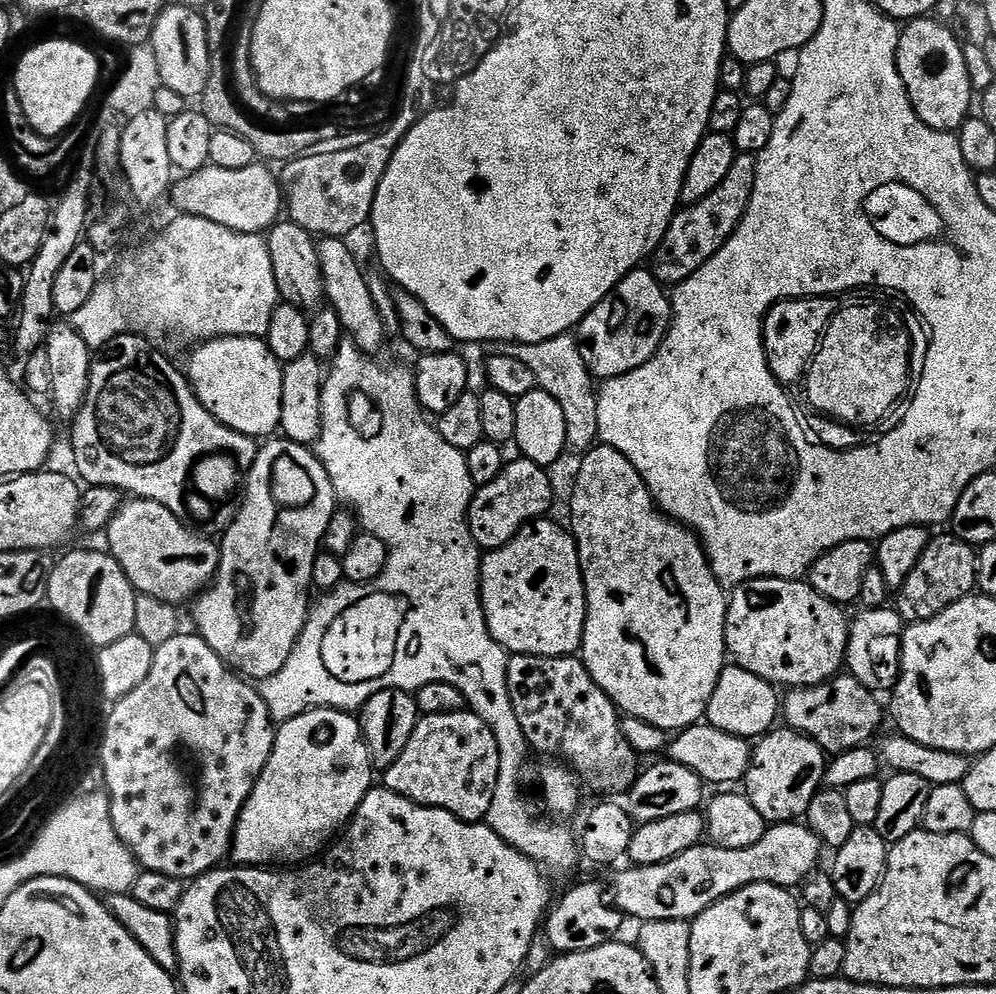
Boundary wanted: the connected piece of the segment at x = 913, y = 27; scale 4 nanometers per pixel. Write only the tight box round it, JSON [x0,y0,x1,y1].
[896,18,974,134]

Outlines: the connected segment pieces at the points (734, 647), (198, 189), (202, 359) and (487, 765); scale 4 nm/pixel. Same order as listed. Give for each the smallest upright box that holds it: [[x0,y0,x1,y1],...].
[[724,576,850,690],[170,162,282,234],[186,336,284,438],[382,710,498,822]]

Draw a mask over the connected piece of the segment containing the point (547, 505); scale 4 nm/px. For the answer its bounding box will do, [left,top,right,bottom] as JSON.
[466,458,552,550]

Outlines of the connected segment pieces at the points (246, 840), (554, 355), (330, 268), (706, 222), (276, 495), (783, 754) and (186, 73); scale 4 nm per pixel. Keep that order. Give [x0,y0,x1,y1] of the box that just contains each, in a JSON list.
[[231,708,374,866],[482,333,599,454],[316,236,386,354],[650,155,756,286],[191,438,338,682],[742,726,826,825],[150,2,214,98]]

